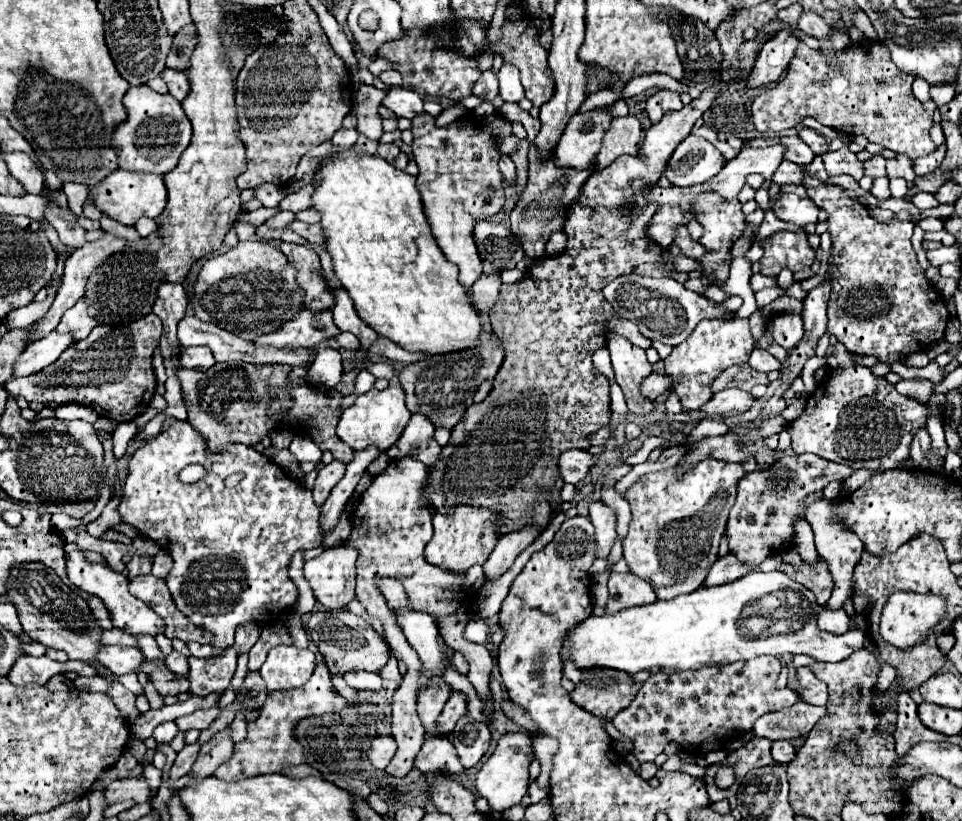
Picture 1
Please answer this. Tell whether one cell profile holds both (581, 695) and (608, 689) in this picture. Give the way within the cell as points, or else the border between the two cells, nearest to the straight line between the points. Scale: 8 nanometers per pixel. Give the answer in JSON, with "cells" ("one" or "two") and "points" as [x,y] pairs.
{"cells":"one","points":[[600,692]]}

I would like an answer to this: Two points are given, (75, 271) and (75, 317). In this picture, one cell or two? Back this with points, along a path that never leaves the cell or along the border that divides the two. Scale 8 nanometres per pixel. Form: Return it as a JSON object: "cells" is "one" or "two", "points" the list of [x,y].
{"cells":"two","points":[[56,329],[62,316],[70,308],[73,308],[74,304],[78,303],[78,300],[83,298]]}

